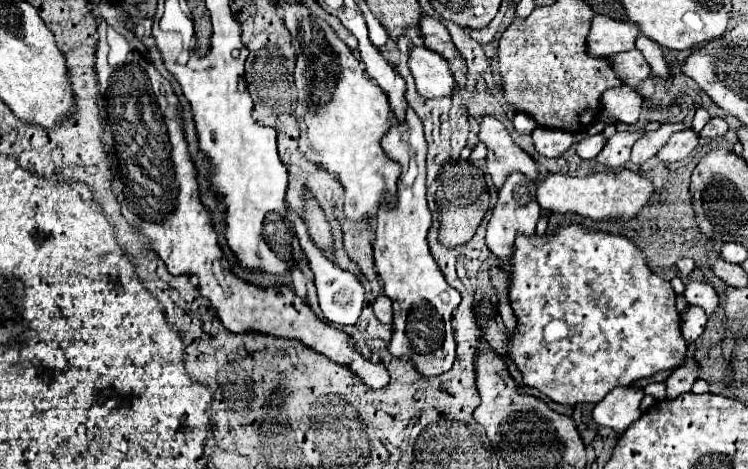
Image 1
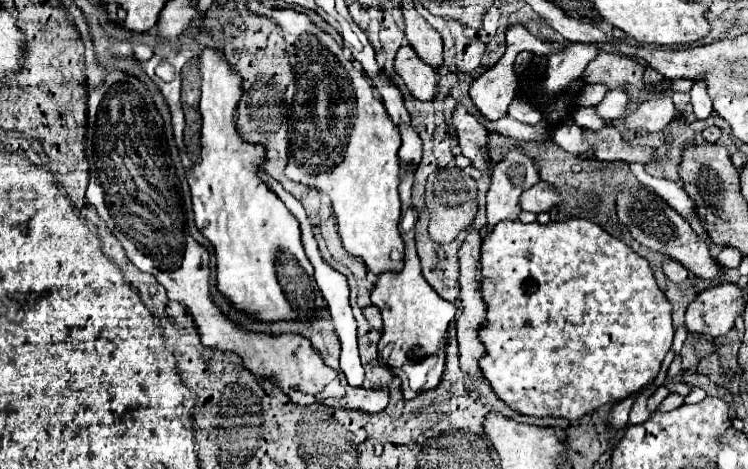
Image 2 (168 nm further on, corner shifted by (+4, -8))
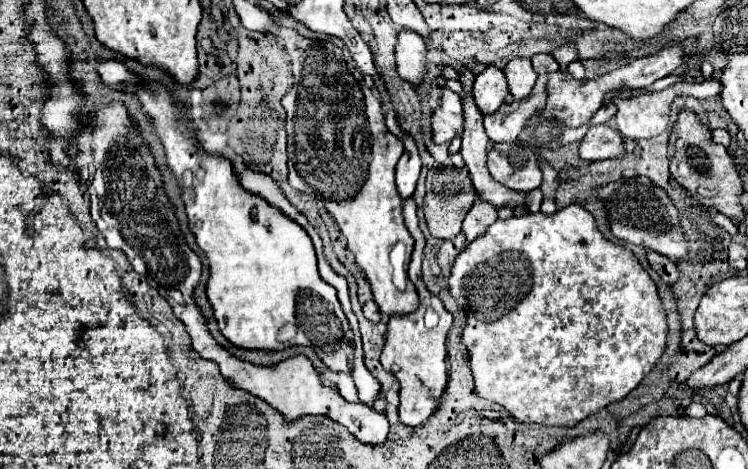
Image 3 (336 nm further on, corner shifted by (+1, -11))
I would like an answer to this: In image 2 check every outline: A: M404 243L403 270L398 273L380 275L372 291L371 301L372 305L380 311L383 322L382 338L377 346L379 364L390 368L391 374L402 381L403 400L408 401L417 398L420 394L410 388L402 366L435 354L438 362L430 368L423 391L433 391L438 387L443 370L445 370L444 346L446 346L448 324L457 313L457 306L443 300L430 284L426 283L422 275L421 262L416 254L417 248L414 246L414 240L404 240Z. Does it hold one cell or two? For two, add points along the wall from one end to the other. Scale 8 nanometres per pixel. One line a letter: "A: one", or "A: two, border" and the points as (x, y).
A: one

